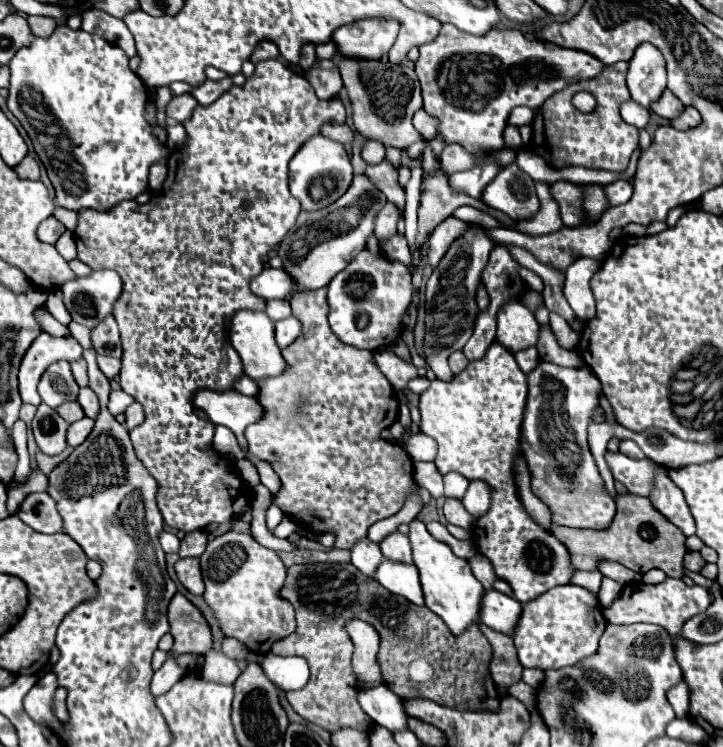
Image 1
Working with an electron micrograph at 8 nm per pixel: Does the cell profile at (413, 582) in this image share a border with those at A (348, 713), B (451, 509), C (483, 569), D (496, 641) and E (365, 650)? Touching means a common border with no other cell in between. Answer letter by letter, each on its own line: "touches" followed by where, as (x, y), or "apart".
A: touches (396, 594)
B: apart
C: apart
D: apart
E: apart

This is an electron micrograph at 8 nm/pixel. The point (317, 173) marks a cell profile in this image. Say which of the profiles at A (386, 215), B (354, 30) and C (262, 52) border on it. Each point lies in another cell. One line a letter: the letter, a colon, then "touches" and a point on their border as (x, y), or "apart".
A: apart
B: apart
C: apart

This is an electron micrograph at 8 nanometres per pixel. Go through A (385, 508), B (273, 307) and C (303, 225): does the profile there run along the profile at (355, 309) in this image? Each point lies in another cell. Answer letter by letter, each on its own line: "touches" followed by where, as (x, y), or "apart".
A: touches (335, 333)
B: apart
C: touches (345, 265)

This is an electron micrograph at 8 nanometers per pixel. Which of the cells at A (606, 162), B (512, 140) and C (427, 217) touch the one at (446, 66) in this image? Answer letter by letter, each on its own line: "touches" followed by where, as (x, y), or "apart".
A: touches (568, 86)
B: touches (503, 136)
C: touches (461, 189)

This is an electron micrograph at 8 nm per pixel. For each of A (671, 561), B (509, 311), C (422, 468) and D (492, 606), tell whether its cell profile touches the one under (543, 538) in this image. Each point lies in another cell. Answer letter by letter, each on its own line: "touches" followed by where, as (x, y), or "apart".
A: touches (564, 547)
B: touches (505, 346)
C: touches (436, 469)
D: touches (517, 600)

